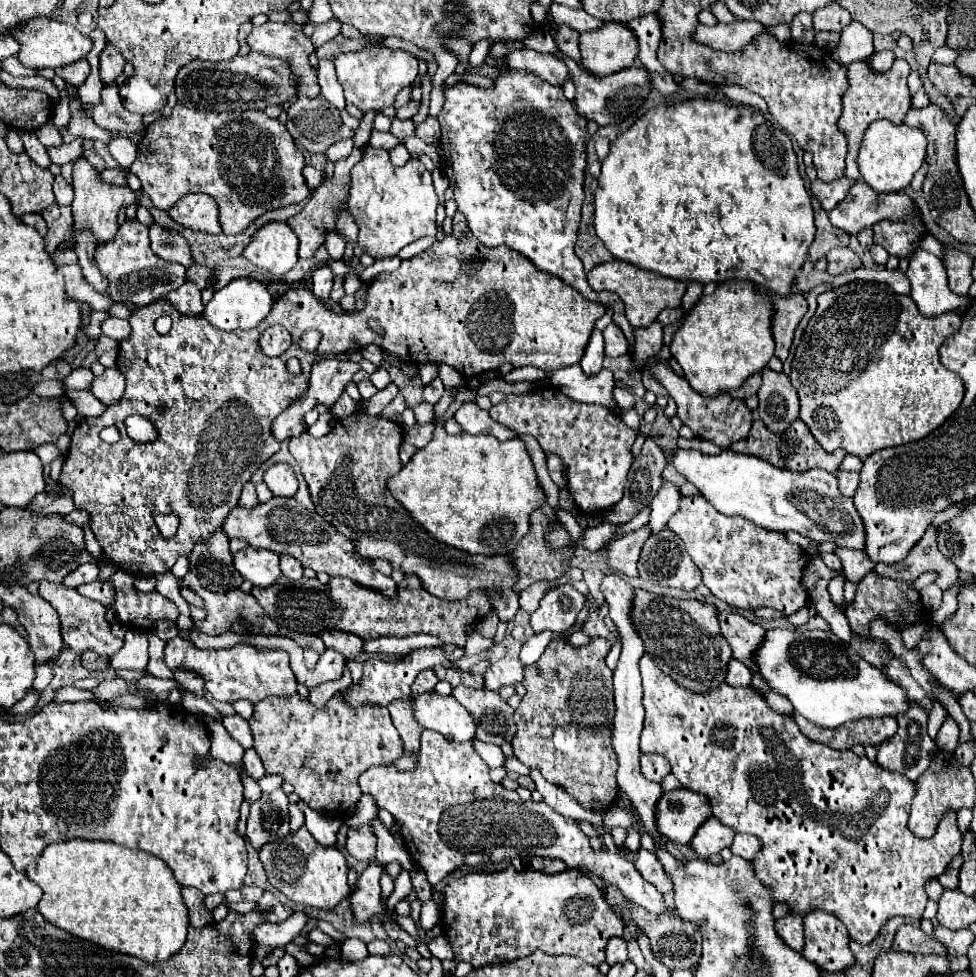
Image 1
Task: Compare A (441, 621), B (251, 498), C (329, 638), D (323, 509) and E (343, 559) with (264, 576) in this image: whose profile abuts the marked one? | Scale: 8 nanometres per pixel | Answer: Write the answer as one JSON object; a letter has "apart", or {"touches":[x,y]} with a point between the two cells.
{"A":{"touches":[264,586]},"B":"apart","C":"apart","D":"apart","E":{"touches":[265,548]}}

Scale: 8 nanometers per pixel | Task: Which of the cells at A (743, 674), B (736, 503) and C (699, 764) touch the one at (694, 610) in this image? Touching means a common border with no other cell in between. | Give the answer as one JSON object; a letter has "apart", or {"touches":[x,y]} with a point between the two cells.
{"A":{"touches":[726,669]},"B":"apart","C":{"touches":[675,680]}}

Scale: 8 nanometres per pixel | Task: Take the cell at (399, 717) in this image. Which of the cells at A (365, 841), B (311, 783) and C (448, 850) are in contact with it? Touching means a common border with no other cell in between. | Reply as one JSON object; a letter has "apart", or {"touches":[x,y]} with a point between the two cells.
{"A":"apart","B":{"touches":[396,729]},"C":{"touches":[420,740]}}

